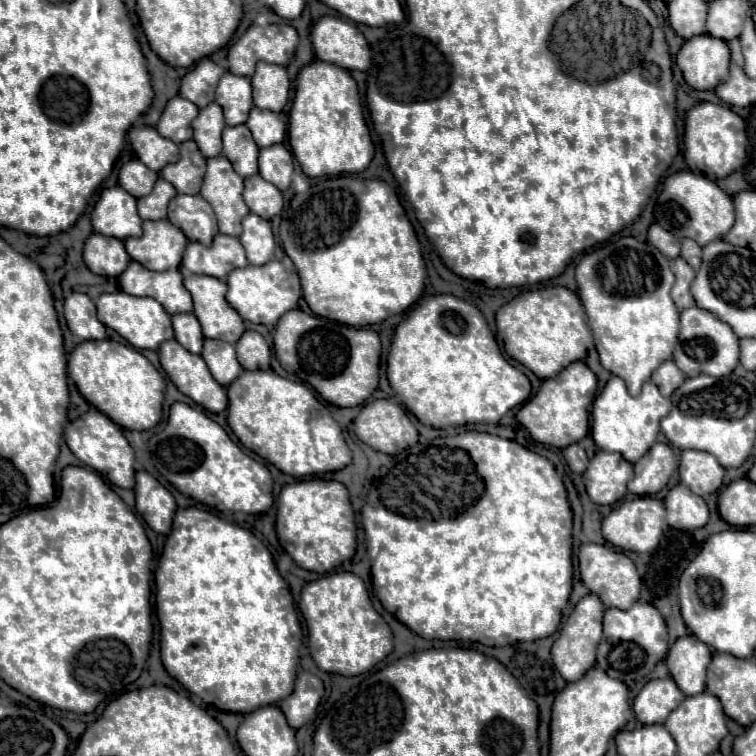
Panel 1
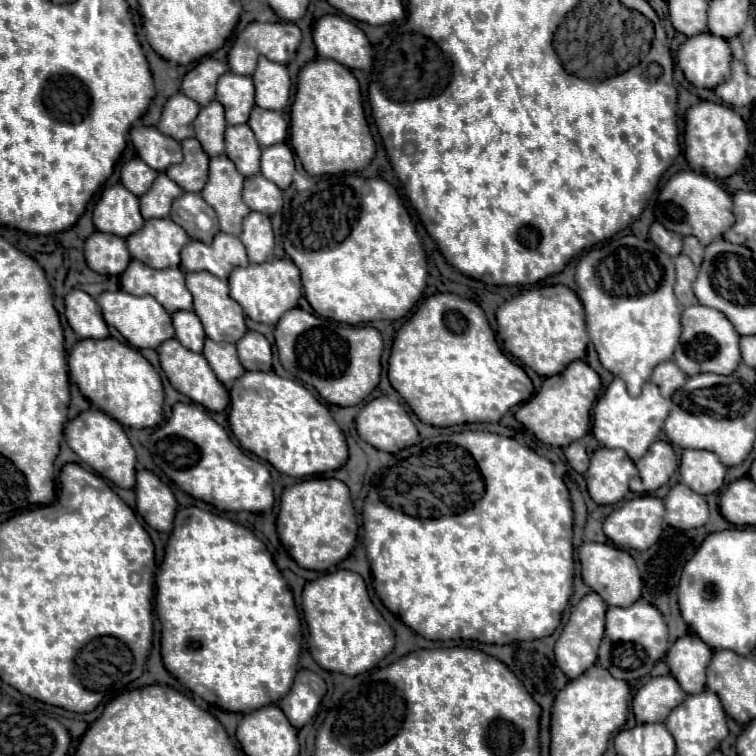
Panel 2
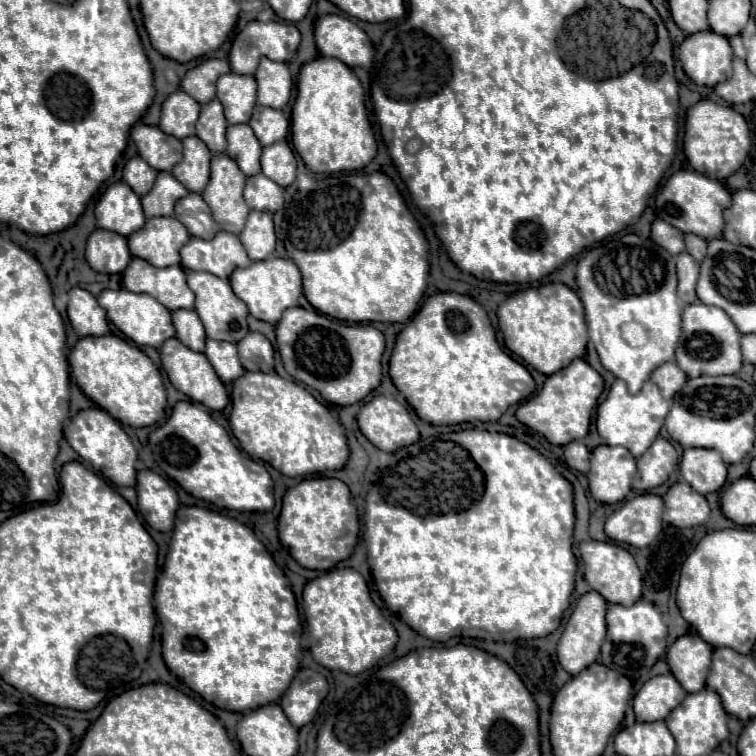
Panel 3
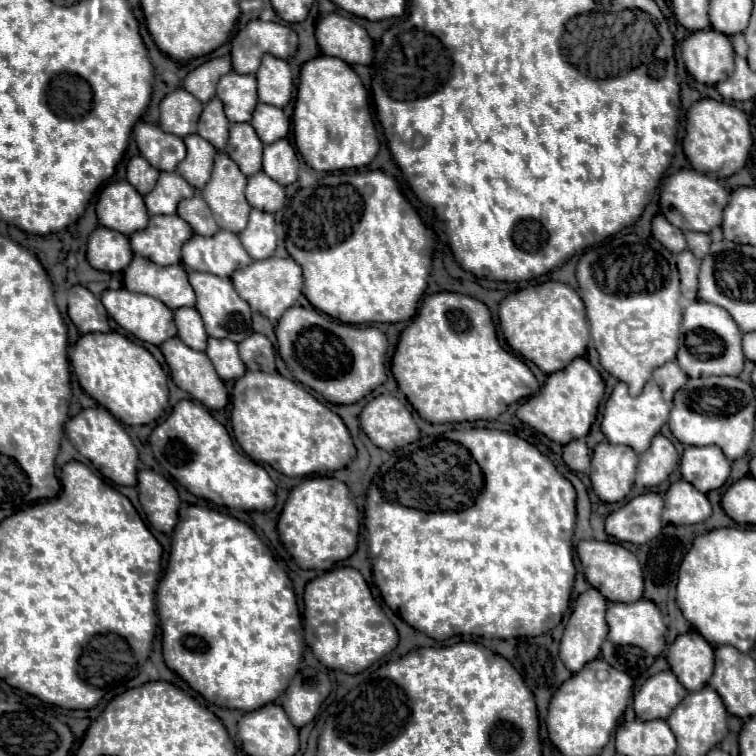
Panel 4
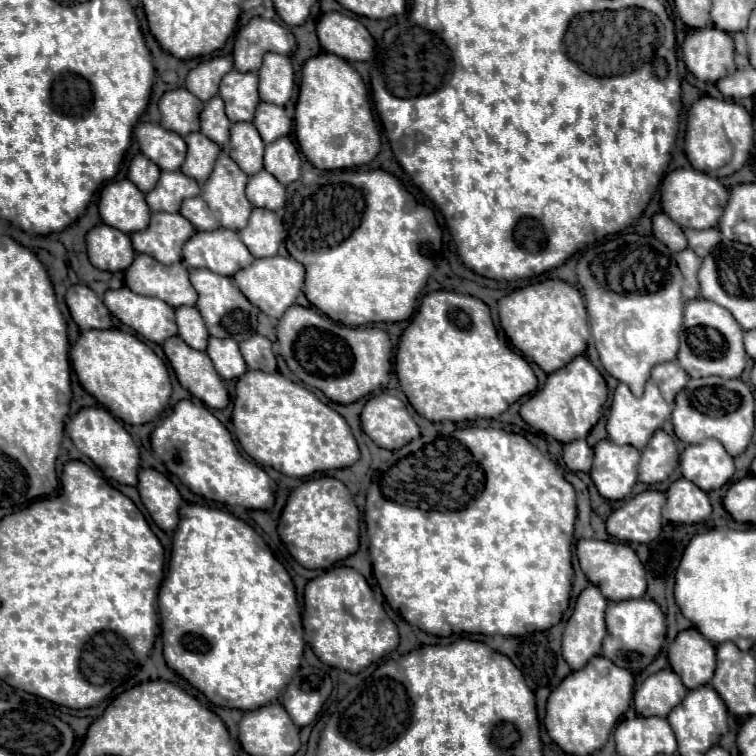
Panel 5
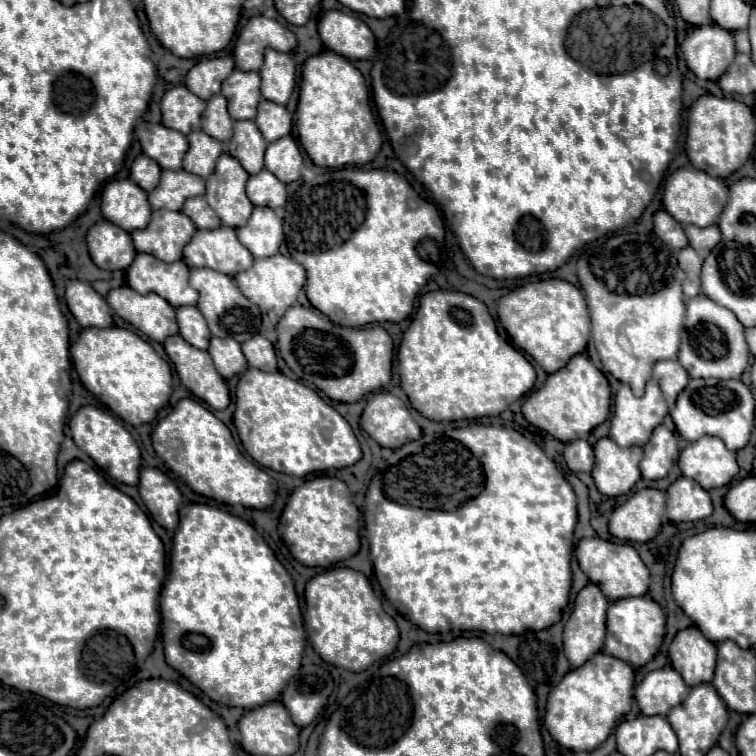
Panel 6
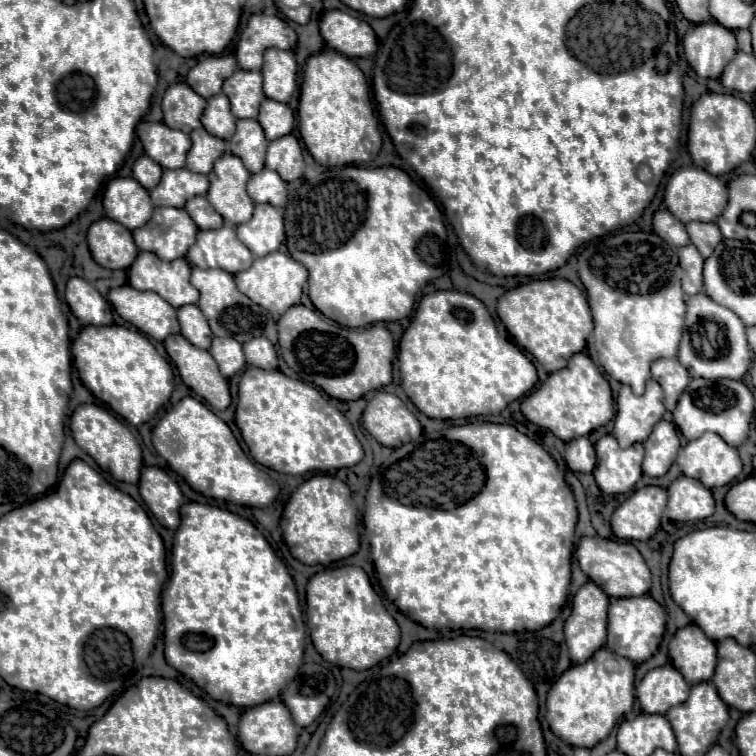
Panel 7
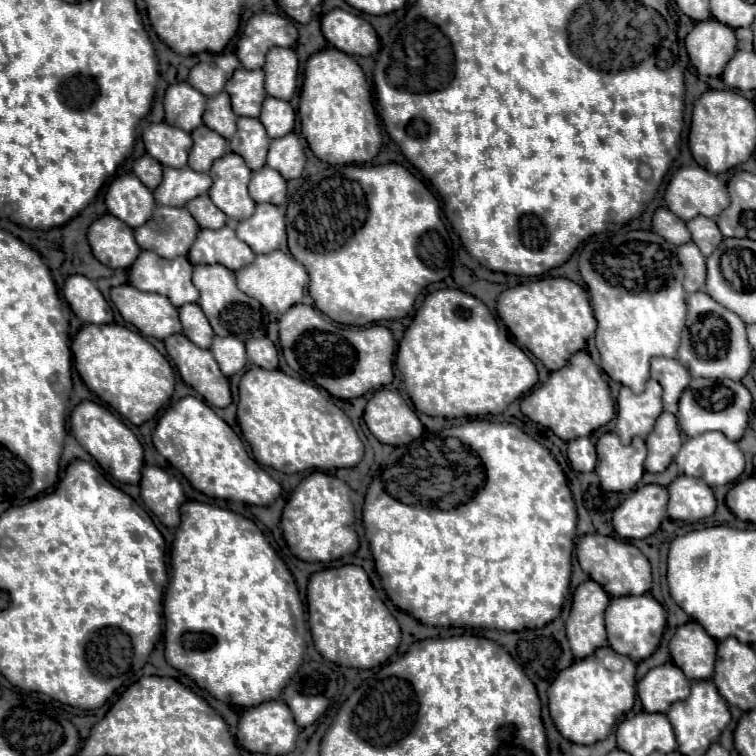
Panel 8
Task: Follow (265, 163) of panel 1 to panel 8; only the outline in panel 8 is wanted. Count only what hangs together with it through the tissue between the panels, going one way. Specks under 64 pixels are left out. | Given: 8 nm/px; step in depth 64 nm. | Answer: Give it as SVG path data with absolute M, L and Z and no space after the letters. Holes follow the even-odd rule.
M294 132L270 142L266 164L270 168L278 170L286 180L300 178L300 174L304 170L304 162L306 162L304 150L302 150L302 144Z

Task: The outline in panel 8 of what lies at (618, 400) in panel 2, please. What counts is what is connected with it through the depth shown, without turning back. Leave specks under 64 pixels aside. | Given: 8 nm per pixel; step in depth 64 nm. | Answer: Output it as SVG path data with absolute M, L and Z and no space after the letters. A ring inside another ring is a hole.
M656 380L646 382L646 390L642 394L634 394L630 388L622 386L618 394L618 416L616 416L616 434L622 444L630 444L634 436L646 438L652 430L656 418L662 410L662 388Z

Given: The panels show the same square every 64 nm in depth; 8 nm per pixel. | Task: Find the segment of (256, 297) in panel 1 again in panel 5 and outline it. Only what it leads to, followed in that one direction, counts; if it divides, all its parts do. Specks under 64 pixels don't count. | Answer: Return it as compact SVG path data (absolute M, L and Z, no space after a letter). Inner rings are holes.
M270 256L254 260L248 268L242 268L234 276L236 286L240 292L250 300L250 304L258 306L264 314L280 318L286 308L290 308L304 286L304 266L296 262L294 258L282 258L282 256Z

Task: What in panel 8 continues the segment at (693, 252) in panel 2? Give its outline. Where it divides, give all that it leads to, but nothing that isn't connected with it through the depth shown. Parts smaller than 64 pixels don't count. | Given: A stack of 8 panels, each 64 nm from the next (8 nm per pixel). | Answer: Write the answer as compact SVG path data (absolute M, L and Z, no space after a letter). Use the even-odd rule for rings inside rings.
M698 216L690 222L686 222L690 234L692 234L692 242L700 248L700 252L704 256L710 256L712 250L724 240L718 224L710 218L704 218L704 216Z

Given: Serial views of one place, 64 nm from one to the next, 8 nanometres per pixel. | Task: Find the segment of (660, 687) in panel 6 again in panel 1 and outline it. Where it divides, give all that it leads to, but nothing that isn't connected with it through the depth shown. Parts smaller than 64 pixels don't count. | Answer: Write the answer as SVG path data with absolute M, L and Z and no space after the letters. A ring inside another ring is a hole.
M672 678L650 680L634 700L636 718L642 724L662 724L684 698L686 696L678 690Z

